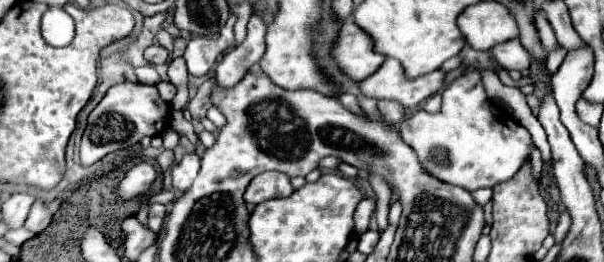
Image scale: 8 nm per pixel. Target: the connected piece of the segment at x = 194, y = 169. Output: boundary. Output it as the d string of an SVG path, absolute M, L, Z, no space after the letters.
M189 153L183 157L181 163L173 167L173 187L179 191L187 191L199 173L199 157Z

